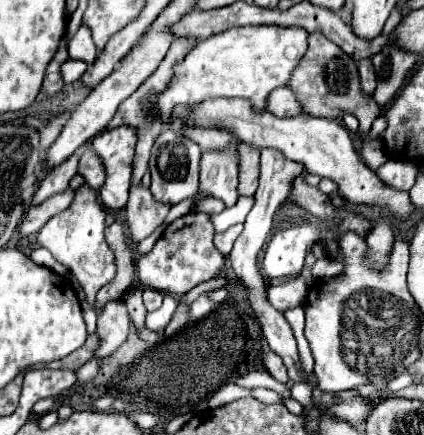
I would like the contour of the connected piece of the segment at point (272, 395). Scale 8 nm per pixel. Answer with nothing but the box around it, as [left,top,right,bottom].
[247,388,281,404]

